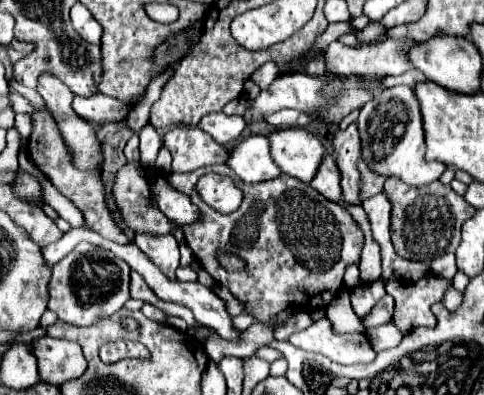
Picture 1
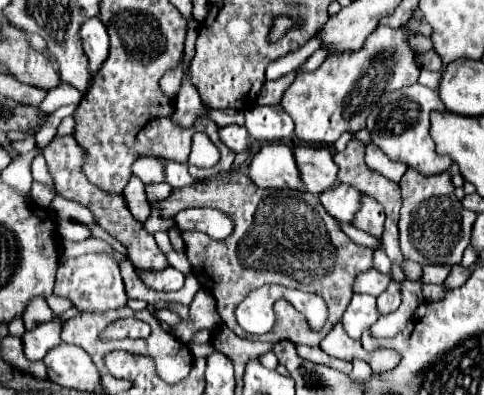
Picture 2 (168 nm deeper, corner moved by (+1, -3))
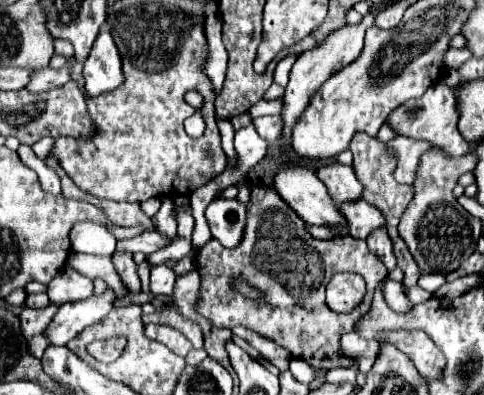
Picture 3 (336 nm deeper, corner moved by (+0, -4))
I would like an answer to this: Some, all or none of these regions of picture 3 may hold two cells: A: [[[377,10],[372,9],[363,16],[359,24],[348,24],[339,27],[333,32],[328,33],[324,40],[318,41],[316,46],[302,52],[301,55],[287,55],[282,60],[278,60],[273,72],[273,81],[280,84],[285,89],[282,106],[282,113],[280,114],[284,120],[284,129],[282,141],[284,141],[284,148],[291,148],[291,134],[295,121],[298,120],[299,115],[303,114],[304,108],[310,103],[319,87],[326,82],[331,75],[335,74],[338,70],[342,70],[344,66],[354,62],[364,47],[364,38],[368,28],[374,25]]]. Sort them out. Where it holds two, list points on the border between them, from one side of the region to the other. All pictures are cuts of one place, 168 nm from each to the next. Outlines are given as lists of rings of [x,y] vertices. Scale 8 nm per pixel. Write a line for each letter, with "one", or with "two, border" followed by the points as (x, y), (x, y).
A: two, border (298, 55), (290, 69), (285, 88)

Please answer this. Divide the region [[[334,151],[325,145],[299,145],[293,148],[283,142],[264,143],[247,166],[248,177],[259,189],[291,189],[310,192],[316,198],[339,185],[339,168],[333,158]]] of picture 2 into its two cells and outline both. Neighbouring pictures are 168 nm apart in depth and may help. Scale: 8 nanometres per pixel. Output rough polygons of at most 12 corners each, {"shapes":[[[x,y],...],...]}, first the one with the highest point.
{"shapes":[[[264,143],[247,167],[259,189],[305,192],[294,150]],[[294,146],[305,192],[316,198],[339,185],[334,151]]]}

